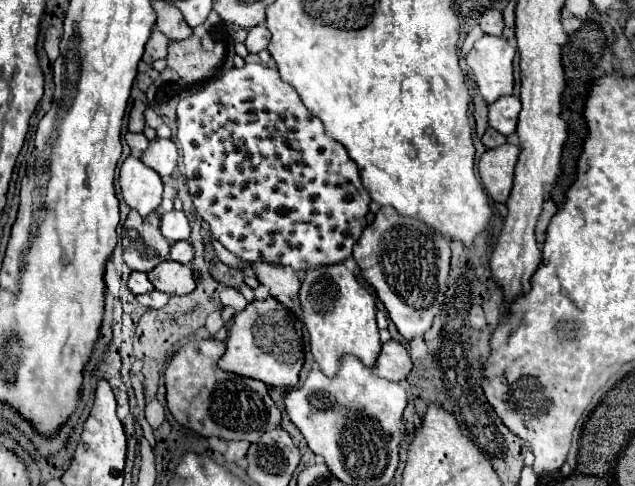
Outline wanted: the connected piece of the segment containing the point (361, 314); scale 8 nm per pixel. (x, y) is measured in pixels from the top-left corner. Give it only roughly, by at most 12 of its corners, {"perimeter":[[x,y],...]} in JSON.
{"perimeter":[[340,262],[300,288],[312,356],[328,378],[344,354],[382,348],[376,302]]}

